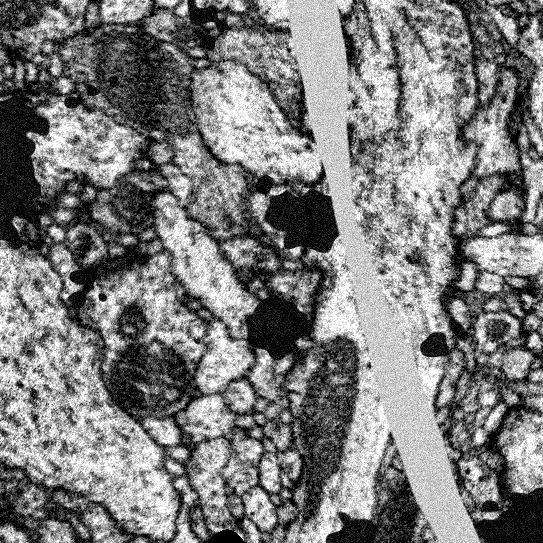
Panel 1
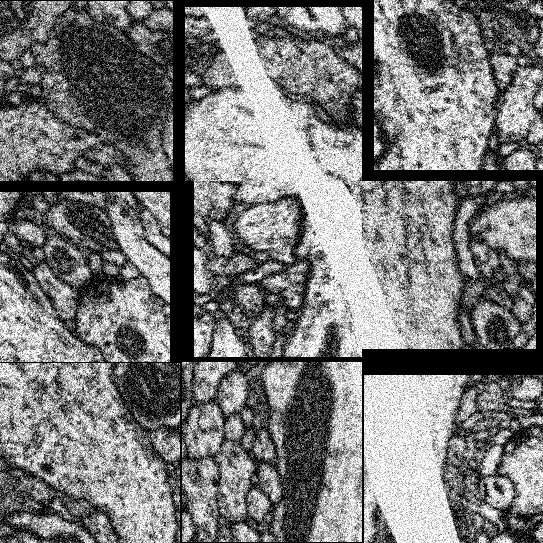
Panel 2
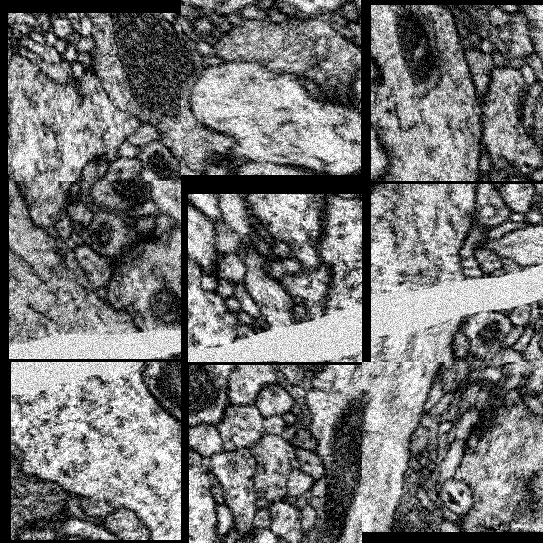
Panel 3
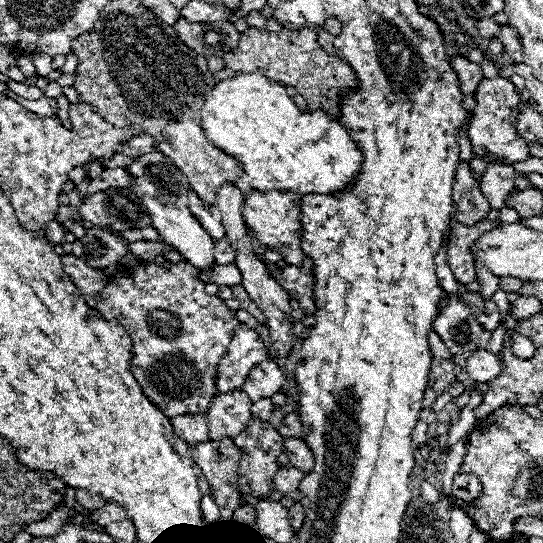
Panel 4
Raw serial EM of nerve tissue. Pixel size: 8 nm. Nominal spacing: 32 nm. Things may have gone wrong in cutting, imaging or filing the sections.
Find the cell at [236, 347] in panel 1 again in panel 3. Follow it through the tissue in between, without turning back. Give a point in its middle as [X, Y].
[256, 371]

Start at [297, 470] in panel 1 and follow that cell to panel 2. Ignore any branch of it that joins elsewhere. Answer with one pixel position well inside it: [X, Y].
[270, 479]

